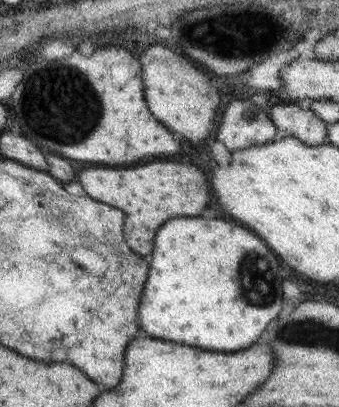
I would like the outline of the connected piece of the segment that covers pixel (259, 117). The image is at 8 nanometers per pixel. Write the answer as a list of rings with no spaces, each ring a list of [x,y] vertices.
[[[233,100],[219,116],[217,140],[221,140],[229,150],[241,150],[255,144],[273,141],[277,128],[269,114],[255,106],[253,102]]]

